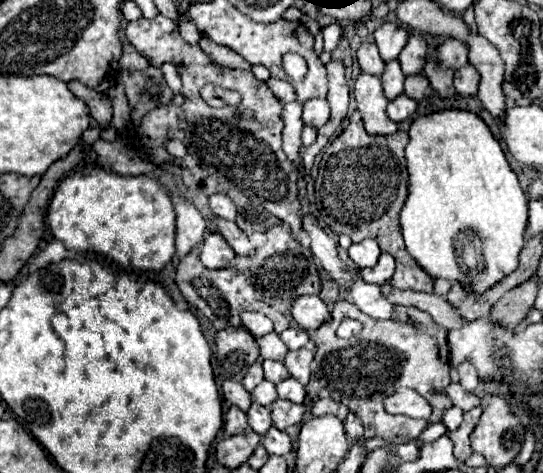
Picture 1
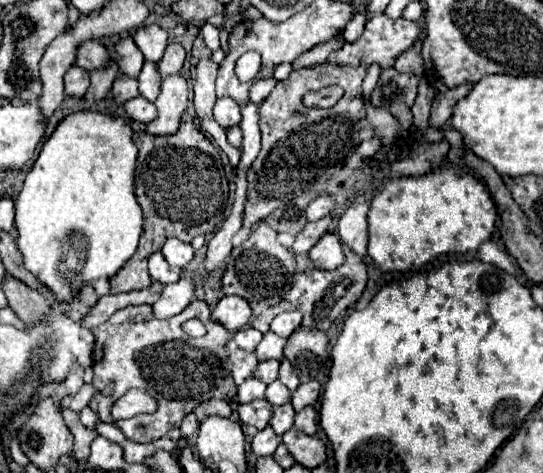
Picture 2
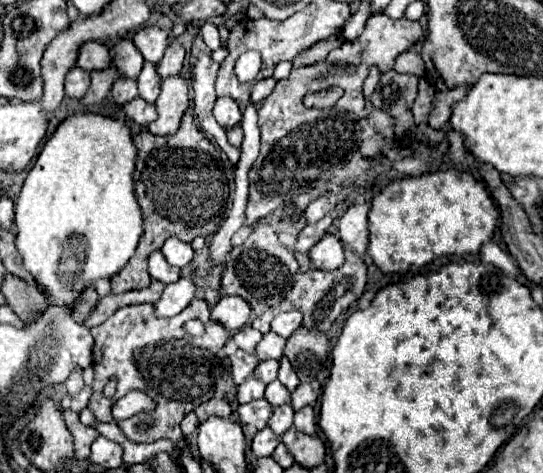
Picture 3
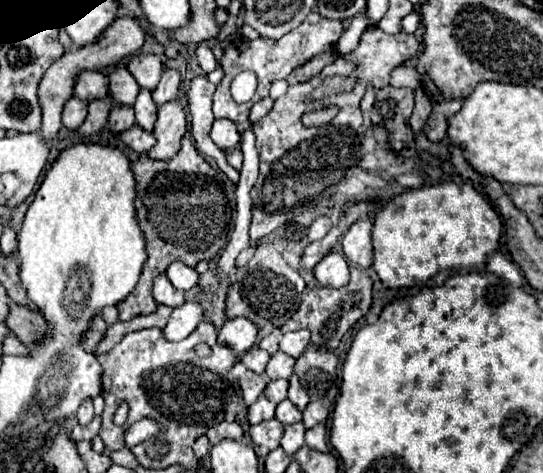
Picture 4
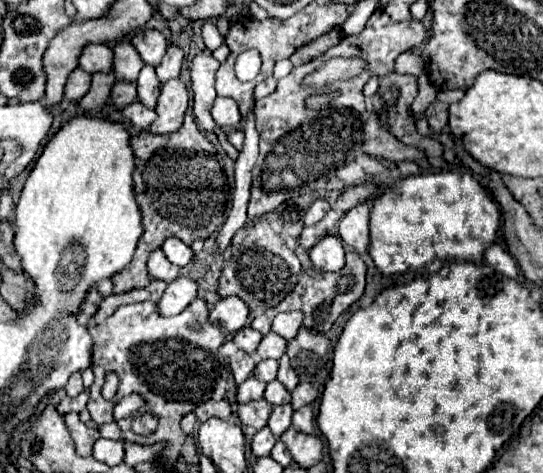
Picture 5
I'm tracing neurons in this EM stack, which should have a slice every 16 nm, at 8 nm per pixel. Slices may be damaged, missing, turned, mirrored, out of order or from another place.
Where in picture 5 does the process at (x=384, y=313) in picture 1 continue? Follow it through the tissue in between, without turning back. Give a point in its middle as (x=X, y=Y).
(x=178, y=295)

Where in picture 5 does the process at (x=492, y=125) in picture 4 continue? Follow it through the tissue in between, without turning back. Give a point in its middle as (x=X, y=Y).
(x=510, y=123)

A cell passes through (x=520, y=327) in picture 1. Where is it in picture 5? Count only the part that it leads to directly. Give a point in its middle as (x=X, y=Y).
(x=3, y=313)

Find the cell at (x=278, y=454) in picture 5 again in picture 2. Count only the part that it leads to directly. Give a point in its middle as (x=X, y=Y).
(x=282, y=456)

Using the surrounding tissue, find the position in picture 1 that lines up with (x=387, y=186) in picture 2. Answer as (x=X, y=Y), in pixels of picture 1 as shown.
(x=155, y=186)

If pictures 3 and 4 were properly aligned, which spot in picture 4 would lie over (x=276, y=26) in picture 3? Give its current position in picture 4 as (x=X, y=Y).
(x=270, y=46)

